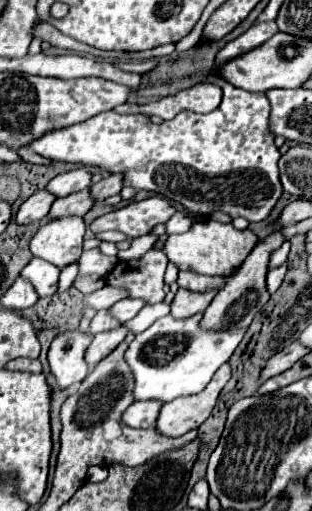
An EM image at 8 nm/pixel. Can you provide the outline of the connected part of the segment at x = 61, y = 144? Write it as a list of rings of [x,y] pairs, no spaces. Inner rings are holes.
[[[275,21],[255,23],[241,37],[227,43],[217,53],[215,63],[213,63],[212,80],[222,89],[223,101],[213,113],[197,115],[193,111],[181,111],[177,117],[169,121],[151,123],[147,115],[119,115],[113,111],[105,111],[87,119],[85,123],[77,123],[75,127],[67,127],[63,131],[53,131],[51,135],[43,135],[43,139],[35,139],[35,143],[31,143],[31,149],[47,159],[87,165],[93,169],[101,169],[107,175],[121,173],[125,185],[157,193],[173,203],[181,203],[185,209],[195,211],[195,213],[211,215],[215,211],[223,211],[231,219],[245,217],[247,221],[263,221],[267,219],[267,215],[271,213],[273,205],[277,203],[283,191],[279,183],[279,169],[277,169],[277,161],[281,155],[273,143],[273,137],[265,133],[269,103],[263,93],[247,93],[243,89],[237,89],[215,72],[223,63],[259,47],[261,43],[271,39],[277,31],[279,29]]]

